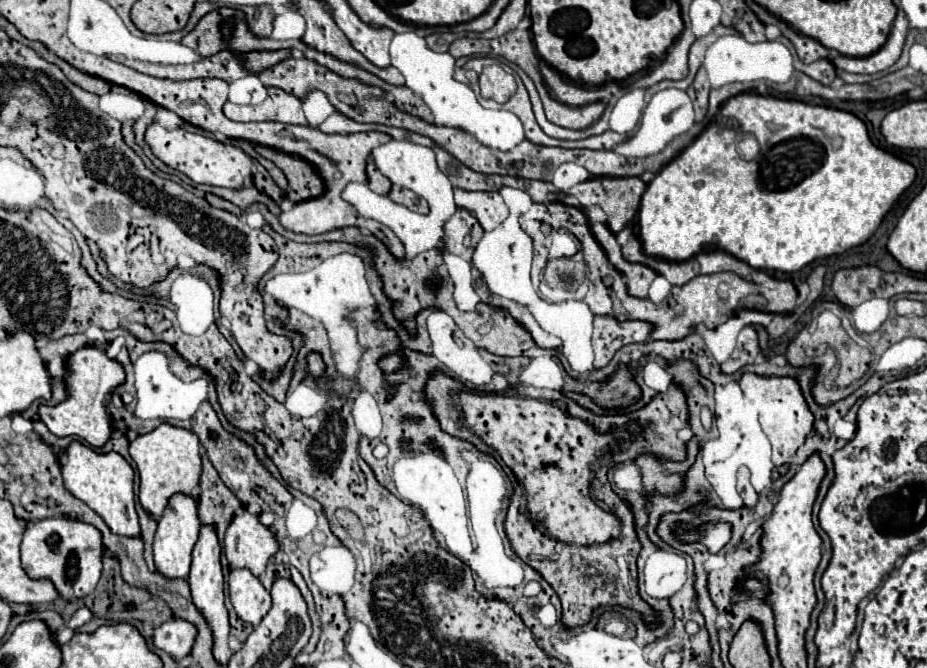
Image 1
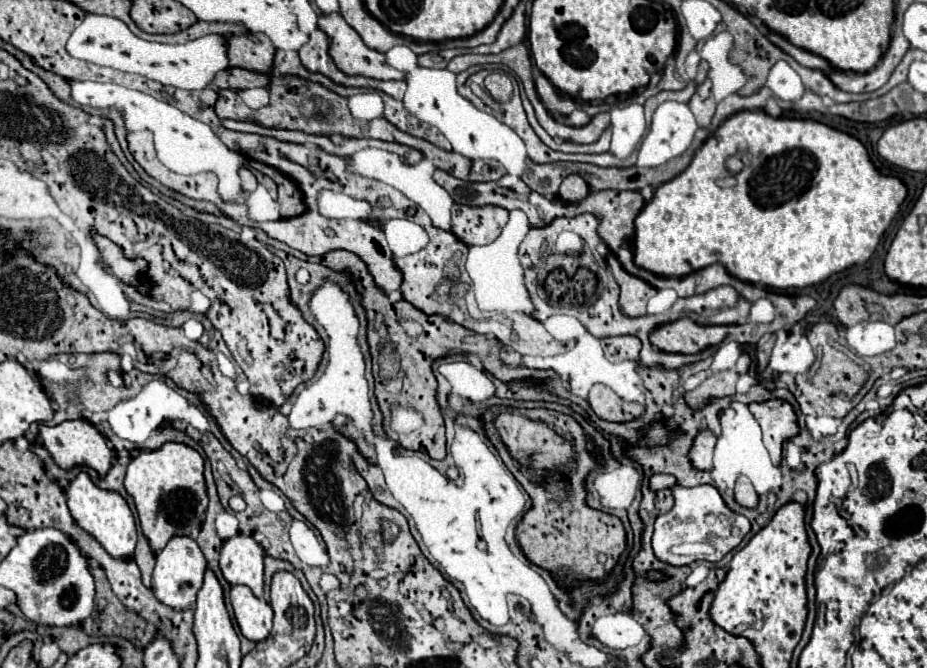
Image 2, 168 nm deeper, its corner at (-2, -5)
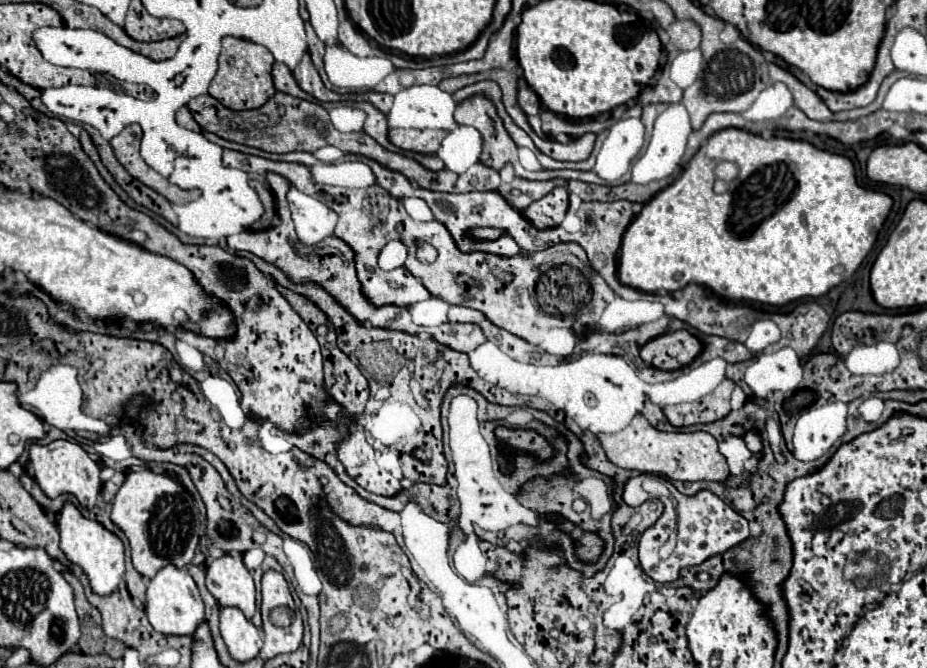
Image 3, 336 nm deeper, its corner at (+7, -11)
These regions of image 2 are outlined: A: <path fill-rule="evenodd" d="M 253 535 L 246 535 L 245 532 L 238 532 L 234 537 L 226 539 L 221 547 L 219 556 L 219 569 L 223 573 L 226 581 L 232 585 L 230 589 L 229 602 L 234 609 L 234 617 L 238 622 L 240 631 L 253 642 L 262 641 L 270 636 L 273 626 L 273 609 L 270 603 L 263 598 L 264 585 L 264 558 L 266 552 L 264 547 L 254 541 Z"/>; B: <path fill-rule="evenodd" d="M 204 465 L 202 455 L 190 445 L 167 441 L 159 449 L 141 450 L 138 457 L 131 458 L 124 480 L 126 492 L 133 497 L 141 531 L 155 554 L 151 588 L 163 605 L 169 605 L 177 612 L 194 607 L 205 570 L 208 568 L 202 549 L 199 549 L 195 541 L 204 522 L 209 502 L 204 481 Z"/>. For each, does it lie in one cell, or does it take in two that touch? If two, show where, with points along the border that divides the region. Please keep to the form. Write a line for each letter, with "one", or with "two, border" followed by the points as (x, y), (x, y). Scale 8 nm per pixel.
A: two, border (232, 586), (234, 584), (245, 584), (256, 596), (262, 598)
B: two, border (194, 538), (188, 535), (175, 534), (158, 552), (154, 553)

